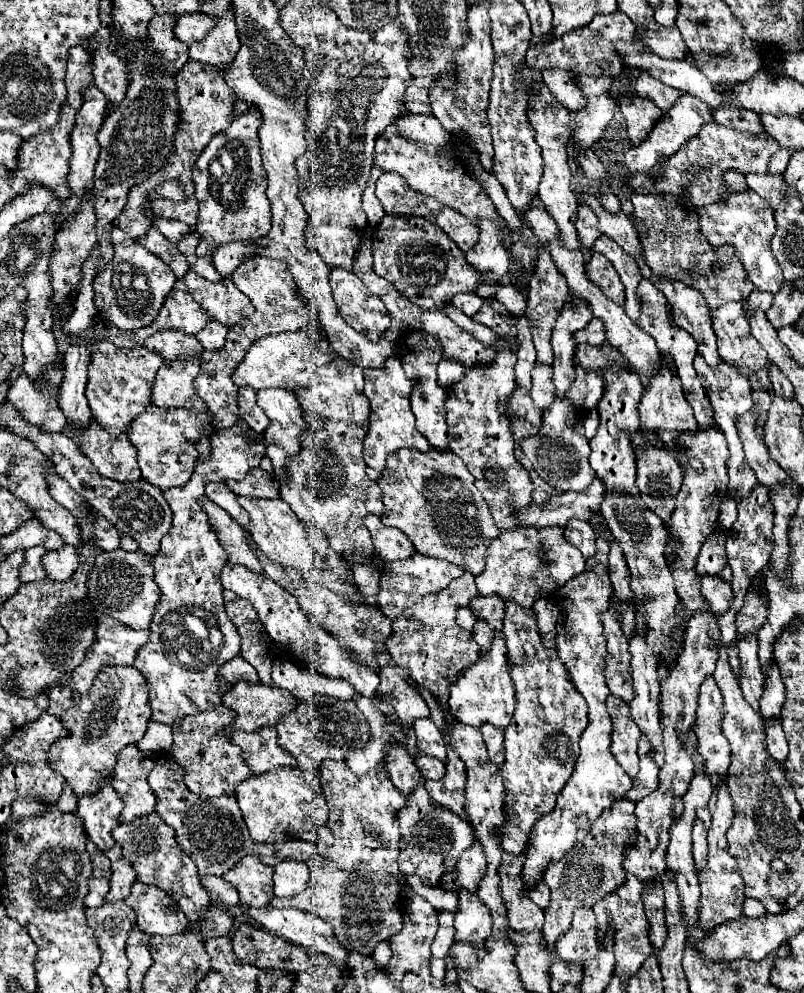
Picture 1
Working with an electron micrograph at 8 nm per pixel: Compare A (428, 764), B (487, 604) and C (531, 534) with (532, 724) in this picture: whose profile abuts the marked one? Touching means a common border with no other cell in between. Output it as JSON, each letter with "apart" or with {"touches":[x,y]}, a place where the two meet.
{"A":"apart","B":{"touches":[503,618]},"C":{"touches":[519,606]}}

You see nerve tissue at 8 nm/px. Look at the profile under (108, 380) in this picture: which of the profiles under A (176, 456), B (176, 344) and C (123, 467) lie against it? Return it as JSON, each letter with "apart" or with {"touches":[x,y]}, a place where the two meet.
{"A":{"touches":[137,416]},"B":{"touches":[154,352]},"C":{"touches":[108,431]}}

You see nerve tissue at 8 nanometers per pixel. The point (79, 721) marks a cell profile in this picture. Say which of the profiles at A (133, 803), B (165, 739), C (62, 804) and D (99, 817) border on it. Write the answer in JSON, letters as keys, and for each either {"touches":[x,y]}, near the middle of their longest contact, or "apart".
{"A":{"touches":[116,755]},"B":{"touches":[145,732]},"C":{"touches":[72,791]},"D":{"touches":[98,789]}}

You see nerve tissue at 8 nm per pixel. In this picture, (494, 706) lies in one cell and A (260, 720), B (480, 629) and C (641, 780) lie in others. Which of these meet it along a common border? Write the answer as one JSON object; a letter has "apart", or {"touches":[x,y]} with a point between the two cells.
{"A":"apart","B":{"touches":[490,645]},"C":"apart"}

